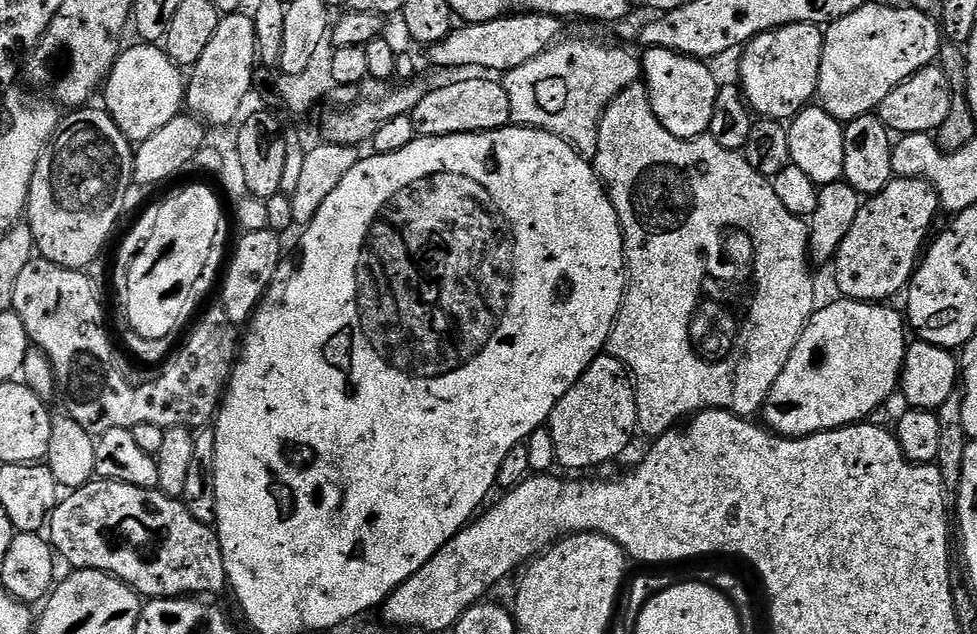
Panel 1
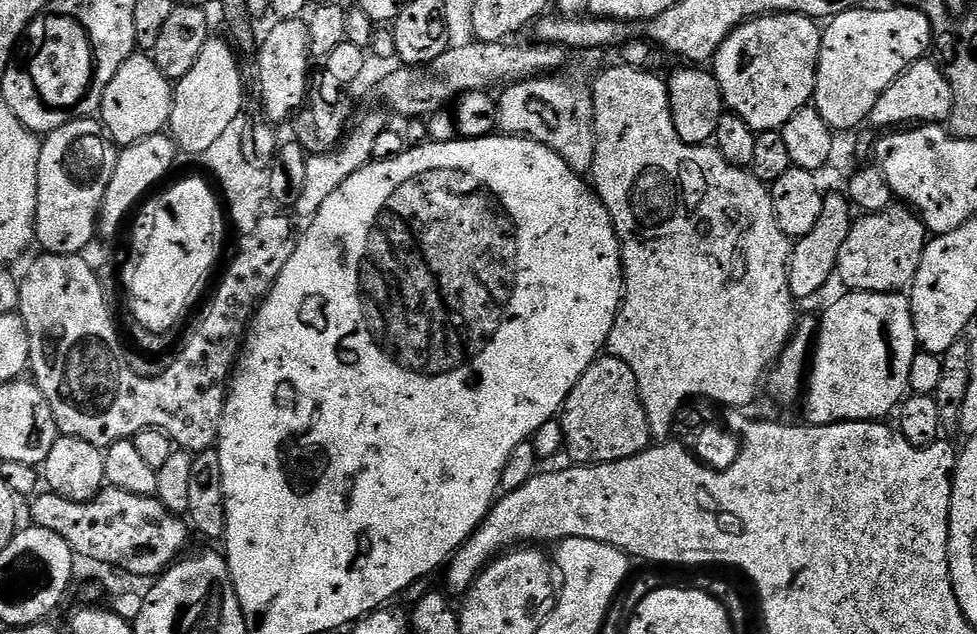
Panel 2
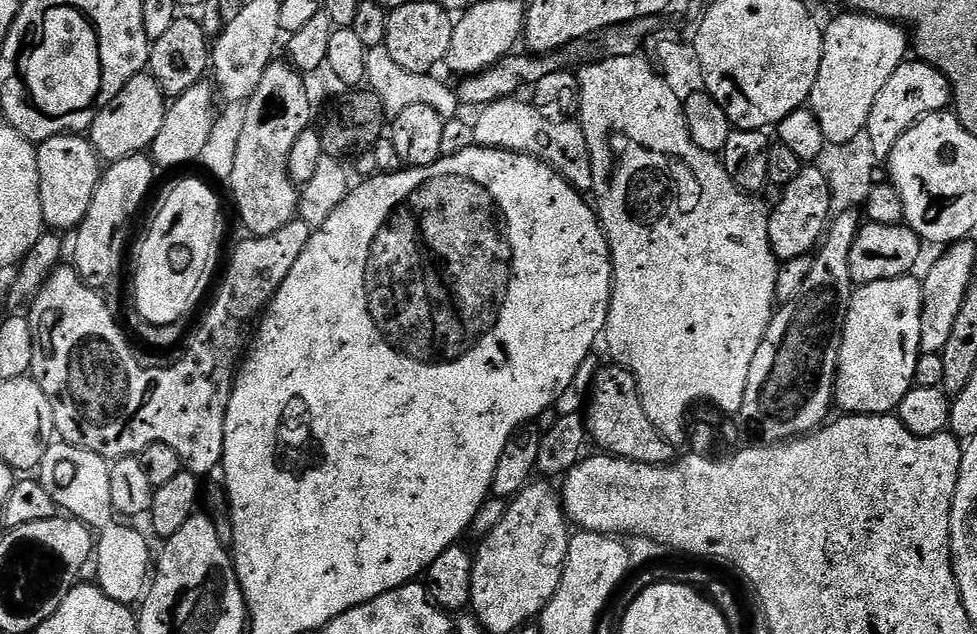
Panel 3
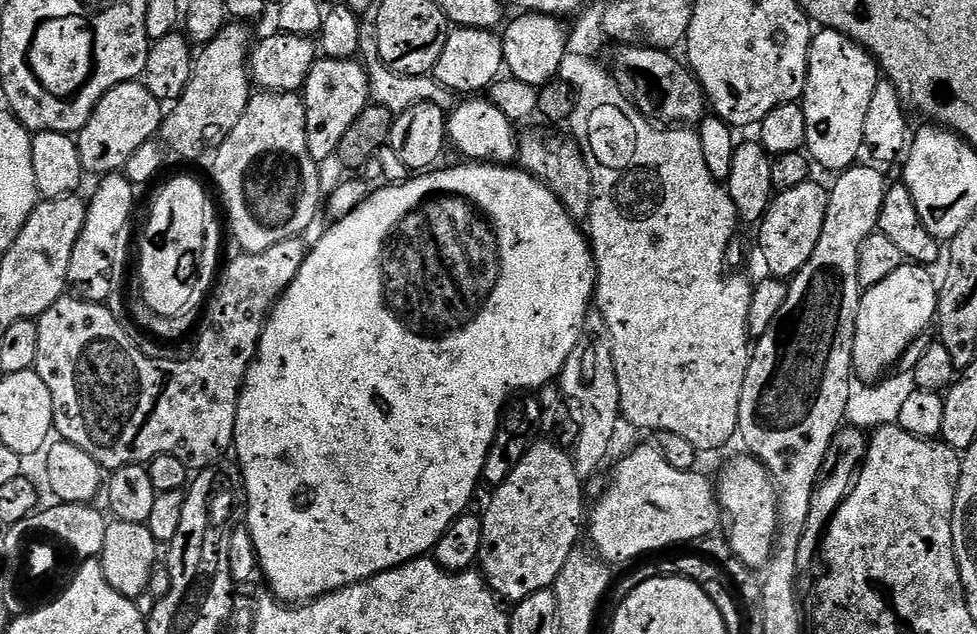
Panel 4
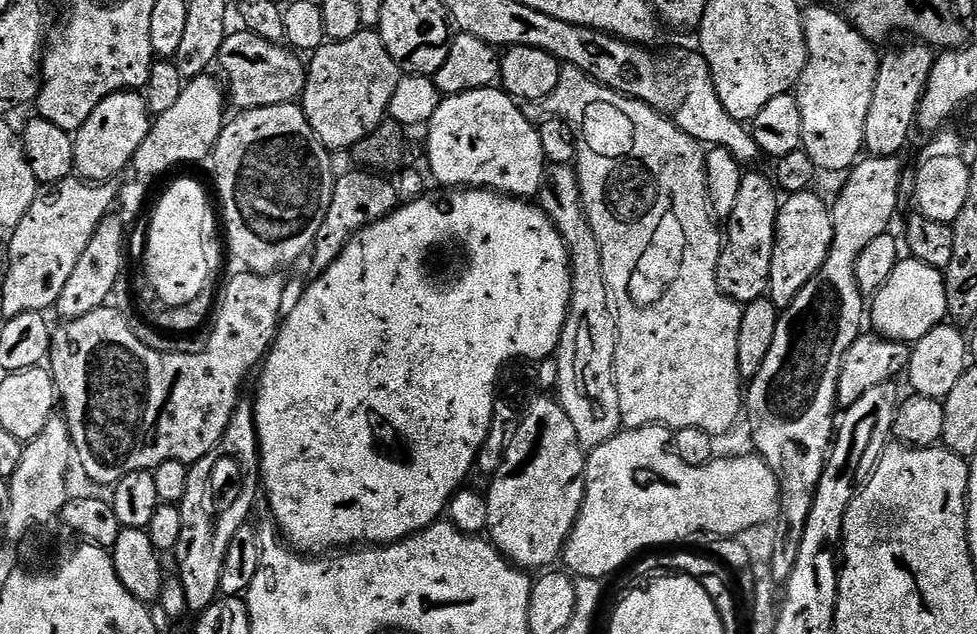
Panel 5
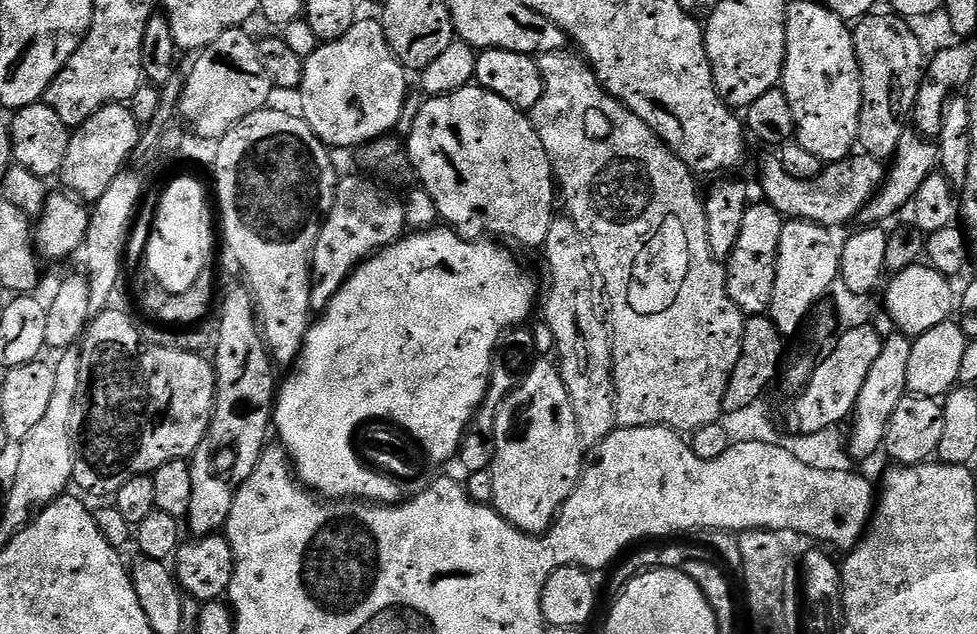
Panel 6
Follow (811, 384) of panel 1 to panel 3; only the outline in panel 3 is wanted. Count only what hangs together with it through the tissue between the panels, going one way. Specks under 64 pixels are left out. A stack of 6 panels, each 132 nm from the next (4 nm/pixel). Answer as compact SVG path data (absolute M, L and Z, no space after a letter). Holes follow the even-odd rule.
M915 275L886 278L882 282L861 284L853 291L846 314L842 346L836 363L836 394L834 404L844 414L854 416L883 416L899 409L902 398L914 387L916 367L922 355L922 306L924 286Z

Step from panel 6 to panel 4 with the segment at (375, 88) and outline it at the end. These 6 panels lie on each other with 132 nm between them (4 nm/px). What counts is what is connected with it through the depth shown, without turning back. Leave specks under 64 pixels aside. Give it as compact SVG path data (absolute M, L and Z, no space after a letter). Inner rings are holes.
M317 59L304 83L302 99L306 110L306 146L310 146L310 154L319 162L339 153L346 130L350 130L358 114L362 114L362 110L368 108L370 103L368 72L363 63L355 59Z

